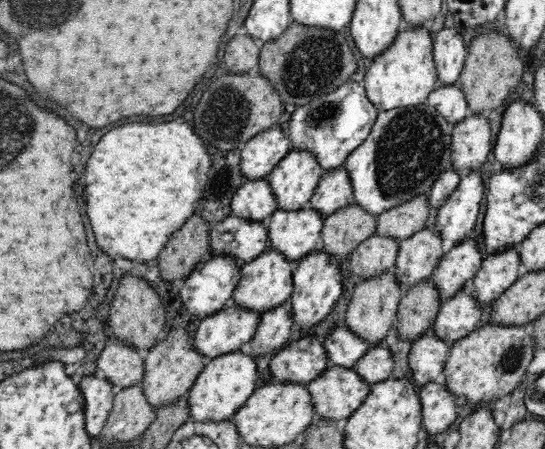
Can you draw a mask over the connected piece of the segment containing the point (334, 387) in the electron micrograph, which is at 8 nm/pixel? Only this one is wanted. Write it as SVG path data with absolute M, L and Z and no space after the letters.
M333 365L328 367L321 373L321 377L317 377L315 381L311 381L307 386L310 393L314 412L322 419L332 419L337 423L344 423L348 417L353 415L353 411L357 411L361 407L361 403L365 401L365 397L371 391L371 385L365 383L361 377L357 375L354 367L339 367Z

